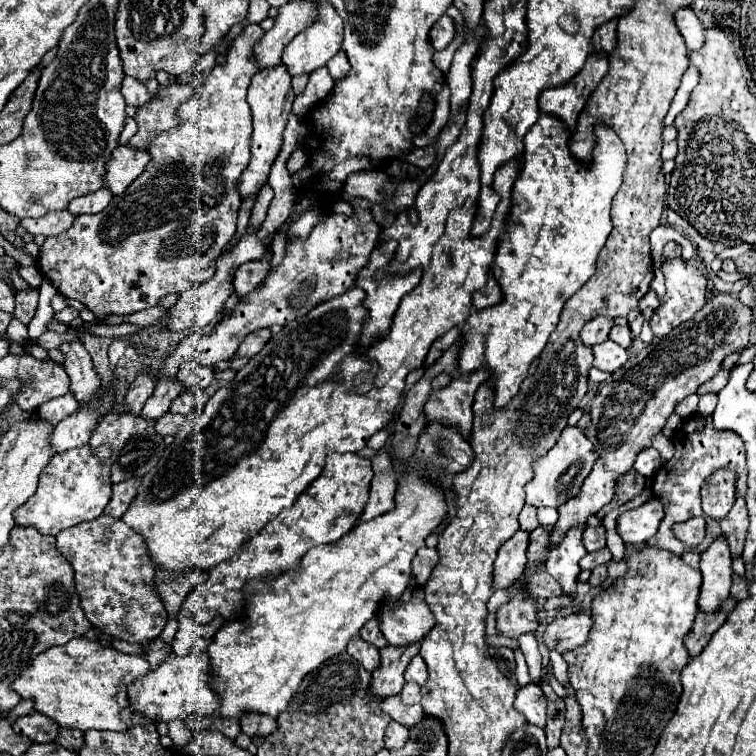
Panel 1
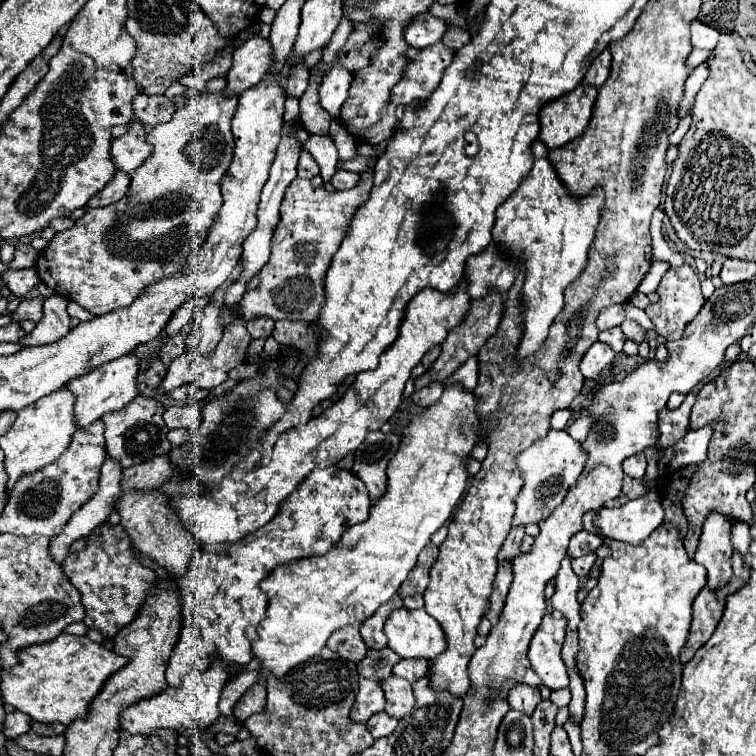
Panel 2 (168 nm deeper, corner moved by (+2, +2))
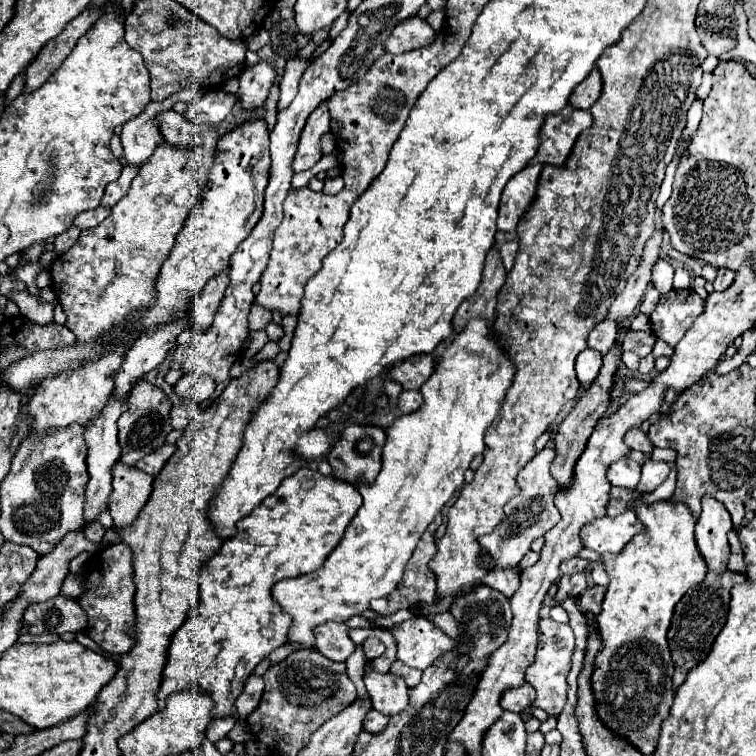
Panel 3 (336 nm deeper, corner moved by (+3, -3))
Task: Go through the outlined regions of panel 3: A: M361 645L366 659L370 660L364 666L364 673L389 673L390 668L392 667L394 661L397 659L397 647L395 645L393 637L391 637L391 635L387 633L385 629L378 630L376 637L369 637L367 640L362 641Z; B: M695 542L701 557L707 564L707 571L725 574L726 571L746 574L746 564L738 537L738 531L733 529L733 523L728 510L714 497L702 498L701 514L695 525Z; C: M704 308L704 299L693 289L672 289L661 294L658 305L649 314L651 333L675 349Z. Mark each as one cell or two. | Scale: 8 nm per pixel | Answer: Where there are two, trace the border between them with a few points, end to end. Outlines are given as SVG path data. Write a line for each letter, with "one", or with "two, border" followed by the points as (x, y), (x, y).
A: two, border (377, 634), (378, 639), (383, 644), (384, 651), (370, 660)
B: two, border (733, 529), (727, 534), (730, 550), (726, 567), (728, 570)
C: one

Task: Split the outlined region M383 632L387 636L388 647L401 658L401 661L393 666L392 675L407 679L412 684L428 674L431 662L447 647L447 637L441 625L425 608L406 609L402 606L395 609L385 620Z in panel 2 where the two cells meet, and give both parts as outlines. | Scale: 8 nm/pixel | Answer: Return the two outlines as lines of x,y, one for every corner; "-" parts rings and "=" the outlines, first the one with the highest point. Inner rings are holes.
425,608
395,609
385,620
383,632
388,647
402,659
424,659
433,662
447,647
441,625
=
402,659
395,664
392,675
397,675
402,679
407,679
409,683
415,683
429,672
430,661
424,659

